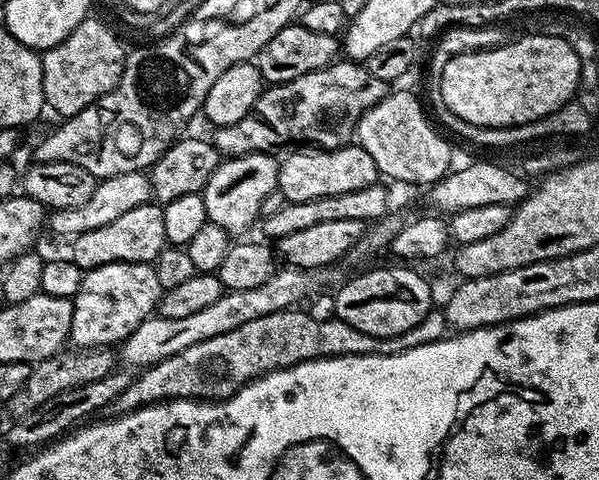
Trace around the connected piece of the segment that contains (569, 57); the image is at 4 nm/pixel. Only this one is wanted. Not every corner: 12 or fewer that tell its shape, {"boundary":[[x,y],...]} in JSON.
{"boundary":[[548,33],[450,59],[446,107],[478,127],[571,102],[580,60]]}

